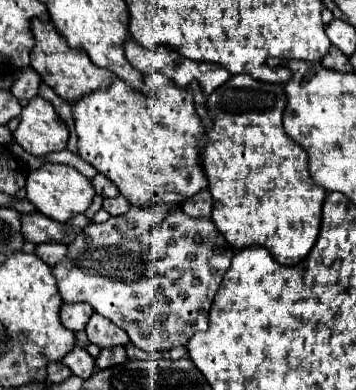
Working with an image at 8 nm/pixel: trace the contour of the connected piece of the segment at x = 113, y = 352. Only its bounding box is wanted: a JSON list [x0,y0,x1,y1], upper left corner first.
[96,346,126,370]

